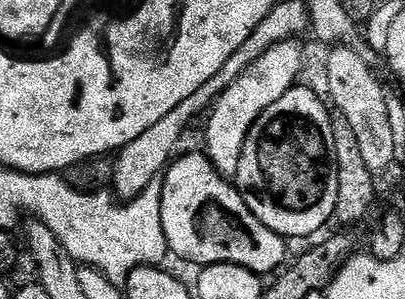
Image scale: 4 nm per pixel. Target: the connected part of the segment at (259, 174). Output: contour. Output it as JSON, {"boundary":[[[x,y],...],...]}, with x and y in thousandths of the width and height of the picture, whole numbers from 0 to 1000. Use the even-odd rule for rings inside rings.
{"boundary":[[[728,288],[691,328],[691,341],[672,341],[642,395],[622,421],[612,462],[602,475],[602,502],[593,515],[593,569],[583,592],[583,625],[602,662],[612,702],[662,769],[684,789],[775,789],[812,736],[827,732],[830,649],[840,635],[835,559],[825,512],[820,462],[820,375],[795,351],[795,334],[765,294]]]}

